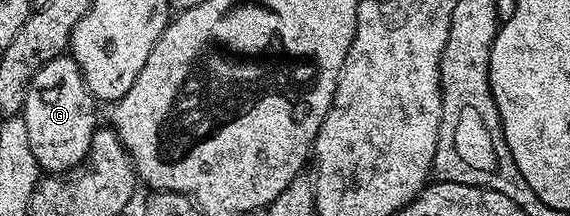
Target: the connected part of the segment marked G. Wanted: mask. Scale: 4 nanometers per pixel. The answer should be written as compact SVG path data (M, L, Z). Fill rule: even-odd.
M62 55L39 67L27 87L27 99L19 114L27 123L27 140L38 170L49 175L64 175L88 158L93 133L99 127L97 108L98 102L85 86L72 56Z

